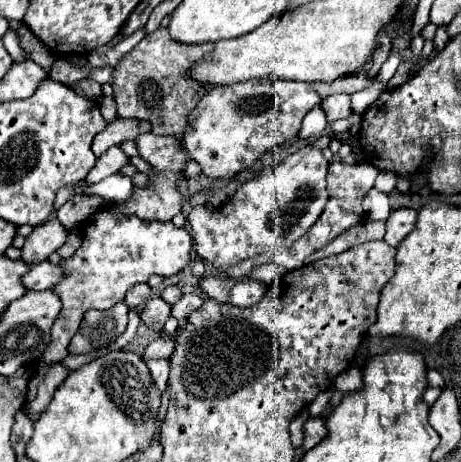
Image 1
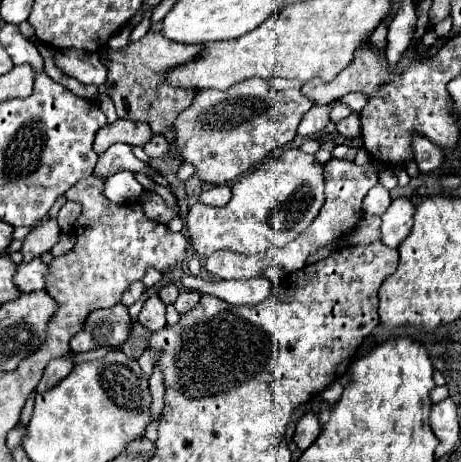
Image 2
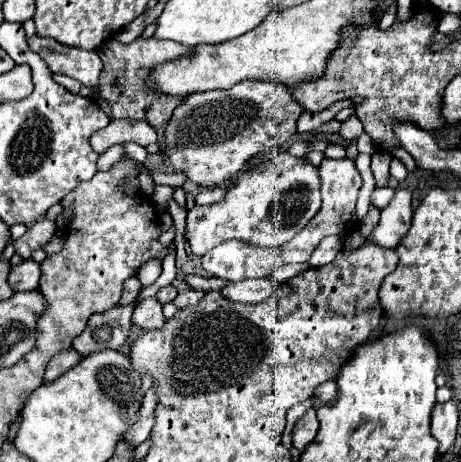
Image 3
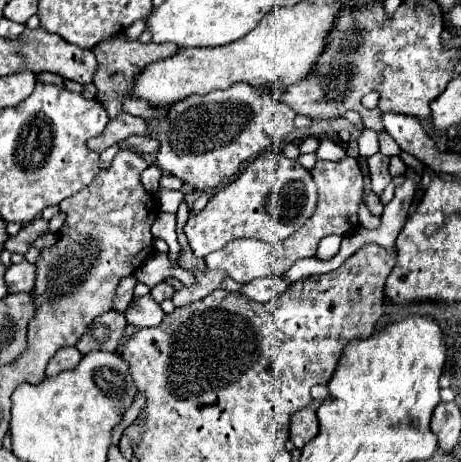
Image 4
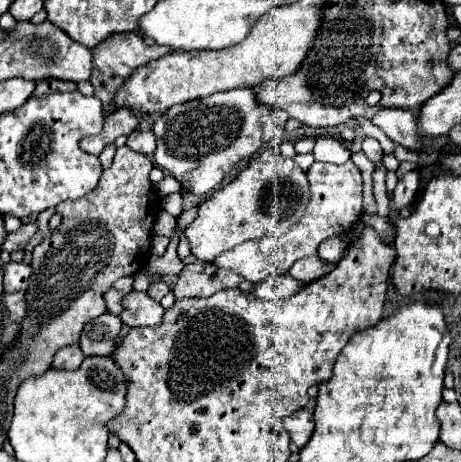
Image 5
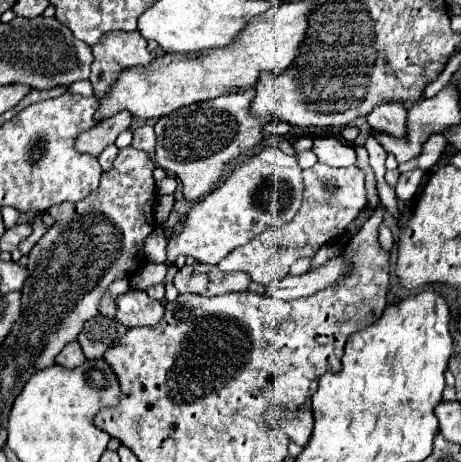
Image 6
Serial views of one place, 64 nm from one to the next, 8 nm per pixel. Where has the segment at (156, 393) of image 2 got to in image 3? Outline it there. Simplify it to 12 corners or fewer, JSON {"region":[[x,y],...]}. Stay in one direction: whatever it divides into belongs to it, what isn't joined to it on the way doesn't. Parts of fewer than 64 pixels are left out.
{"region":[[148,390],[138,420],[124,436],[140,446],[154,424],[156,396]]}

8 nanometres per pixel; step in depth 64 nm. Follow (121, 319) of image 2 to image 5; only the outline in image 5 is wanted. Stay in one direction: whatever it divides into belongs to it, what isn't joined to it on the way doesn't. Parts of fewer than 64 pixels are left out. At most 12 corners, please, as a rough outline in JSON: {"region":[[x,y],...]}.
{"region":[[114,314],[90,320],[80,336],[84,356],[108,356],[122,322]]}

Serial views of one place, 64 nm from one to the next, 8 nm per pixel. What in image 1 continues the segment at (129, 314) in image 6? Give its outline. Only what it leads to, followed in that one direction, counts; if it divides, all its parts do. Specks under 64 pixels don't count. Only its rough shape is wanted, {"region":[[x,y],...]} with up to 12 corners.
{"region":[[154,296],[144,304],[140,318],[160,332],[168,320],[170,306]]}

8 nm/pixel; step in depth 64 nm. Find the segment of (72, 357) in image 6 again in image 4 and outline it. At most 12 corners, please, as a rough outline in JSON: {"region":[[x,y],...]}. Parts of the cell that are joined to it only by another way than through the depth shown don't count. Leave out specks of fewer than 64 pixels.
{"region":[[76,346],[60,348],[46,374],[76,368],[82,354]]}

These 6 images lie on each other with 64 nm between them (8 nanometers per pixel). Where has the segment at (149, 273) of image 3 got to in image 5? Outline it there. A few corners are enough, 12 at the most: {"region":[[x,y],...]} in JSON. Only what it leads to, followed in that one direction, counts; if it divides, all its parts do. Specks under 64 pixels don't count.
{"region":[[170,238],[162,258],[150,258],[148,268],[162,276],[178,274],[184,264],[176,256],[178,242]]}

